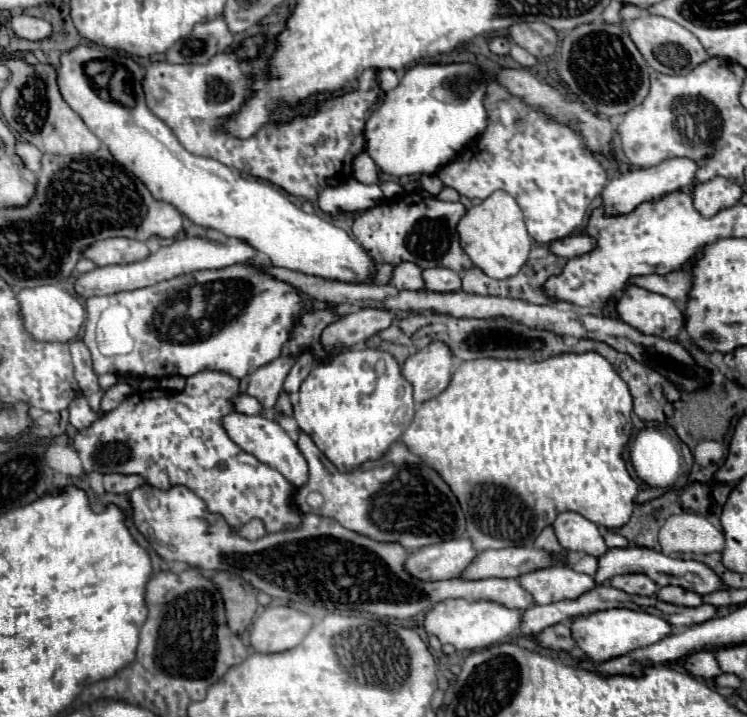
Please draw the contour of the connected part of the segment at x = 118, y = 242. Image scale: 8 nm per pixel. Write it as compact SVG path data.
M108 238L108 242L94 242L84 250L84 258L92 260L96 266L108 264L128 264L138 262L148 256L148 246L130 238Z

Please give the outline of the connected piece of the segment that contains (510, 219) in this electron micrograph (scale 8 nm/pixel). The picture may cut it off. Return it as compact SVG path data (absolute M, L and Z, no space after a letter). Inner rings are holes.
M496 190L490 194L482 204L468 208L466 216L458 224L460 244L470 256L470 260L490 278L510 278L520 272L520 268L526 264L532 238L526 230L522 210L518 208L516 200L508 196L502 190Z

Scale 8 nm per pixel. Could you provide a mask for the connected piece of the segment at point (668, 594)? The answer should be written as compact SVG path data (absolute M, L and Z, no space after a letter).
M664 586L664 588L660 588L660 592L656 596L662 602L670 602L670 604L678 604L678 606L700 606L702 604L702 596L698 596L696 592L678 588L678 586Z

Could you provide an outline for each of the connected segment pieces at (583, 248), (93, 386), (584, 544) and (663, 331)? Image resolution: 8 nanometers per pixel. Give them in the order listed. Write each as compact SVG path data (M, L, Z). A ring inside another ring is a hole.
M572 234L568 238L560 238L552 244L548 244L548 250L554 252L556 256L562 256L562 258L576 258L576 256L582 256L586 252L590 252L594 248L594 240L586 234Z
M72 340L70 342L70 354L72 354L74 376L78 380L82 394L86 396L86 400L90 402L90 406L94 410L100 410L100 400L102 400L106 390L102 390L98 384L98 376L92 370L92 360L90 360L88 348L84 346L82 340Z
M560 512L552 524L554 534L564 550L578 550L600 558L608 552L598 526L576 512Z
M636 284L628 286L616 302L620 320L644 334L674 340L684 328L684 314L674 300L648 292Z

